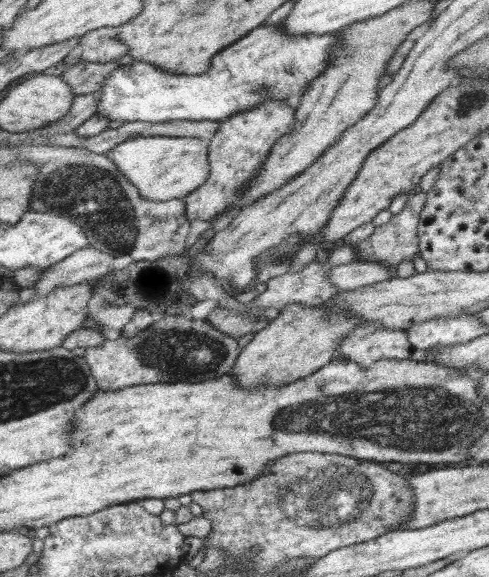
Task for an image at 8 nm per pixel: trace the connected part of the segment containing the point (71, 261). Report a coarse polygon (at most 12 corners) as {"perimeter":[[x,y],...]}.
{"perimeter":[[91,246],[44,269],[18,301],[104,280],[114,256]]}

